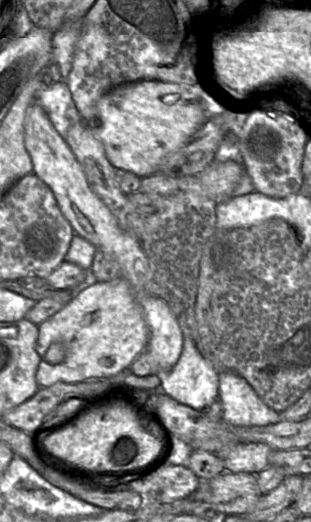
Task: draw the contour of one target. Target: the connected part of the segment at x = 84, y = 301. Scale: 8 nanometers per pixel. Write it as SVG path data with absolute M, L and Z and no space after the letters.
M123 277L95 282L74 296L59 312L38 325L36 352L40 363L36 382L46 388L57 382L75 383L113 377L127 370L145 351L149 328L132 288Z

